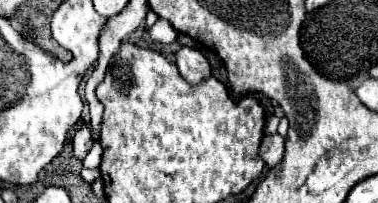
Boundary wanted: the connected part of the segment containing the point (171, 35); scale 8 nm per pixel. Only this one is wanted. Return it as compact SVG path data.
M158 18L158 20L156 20L156 24L150 28L150 36L152 36L152 40L154 40L154 42L170 44L170 42L174 42L174 40L178 38L178 32L172 28L172 24L170 24L170 22L166 22L166 20Z

